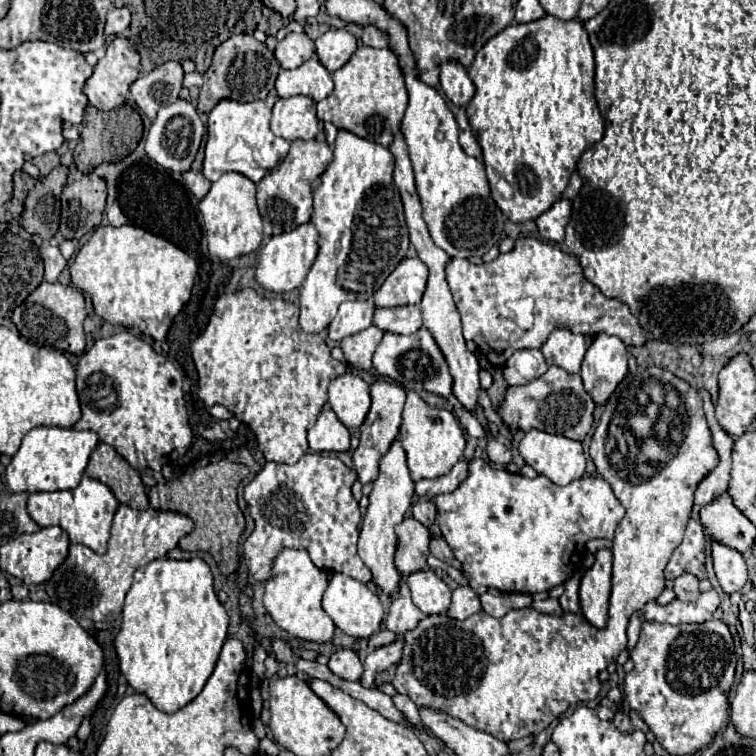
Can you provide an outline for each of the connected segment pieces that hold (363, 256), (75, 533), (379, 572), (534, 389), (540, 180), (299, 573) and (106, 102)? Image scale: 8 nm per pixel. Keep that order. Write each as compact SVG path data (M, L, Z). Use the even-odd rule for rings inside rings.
M341 129L333 153L333 163L311 185L311 223L319 235L319 253L299 287L299 323L307 333L321 333L343 301L371 299L409 249L409 231L401 197L393 185L393 155L389 149Z
M83 477L81 483L71 493L69 491L33 493L33 495L29 495L29 501L27 501L27 511L39 527L57 525L63 531L67 531L69 541L73 545L77 545L77 543L87 545L89 549L93 549L95 553L101 553L101 555L107 551L111 521L113 521L117 507L119 507L119 501L111 493L111 489L91 477Z
M395 439L379 463L379 475L373 481L373 491L369 493L369 507L363 517L361 537L359 537L359 557L373 571L373 583L377 583L391 597L397 595L397 581L399 581L399 573L393 565L393 555L397 545L395 525L403 521L405 511L411 507L411 499L415 493L413 487L415 483L409 477L405 449L401 447L401 439Z
M551 365L539 379L519 387L509 387L505 403L499 407L499 415L511 429L541 429L553 435L563 435L567 439L583 441L593 423L593 409L593 399L583 389L581 377L565 373L561 367Z
M551 15L527 25L513 23L483 45L469 67L469 77L475 83L475 97L467 105L467 119L483 149L493 199L513 223L537 219L561 199L579 157L587 147L599 143L605 133L605 123L595 99L593 49L583 23L575 19L561 21ZM527 43L531 43L533 49L527 49ZM499 179L505 179L513 187L511 199L505 199L495 191Z
M283 549L277 555L271 577L273 579L269 579L265 585L263 603L265 603L265 609L269 611L269 615L273 617L273 621L297 639L311 641L311 643L331 641L335 625L321 607L321 597L327 589L327 573L317 569L305 551Z
M113 39L107 47L107 53L93 69L93 75L87 79L83 93L89 99L89 105L93 105L99 111L111 111L115 107L121 107L125 103L125 97L129 93L131 83L139 77L139 53L133 49L133 45L127 39Z

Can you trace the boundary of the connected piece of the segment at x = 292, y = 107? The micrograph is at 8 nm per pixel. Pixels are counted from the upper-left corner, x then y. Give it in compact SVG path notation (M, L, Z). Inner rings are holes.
M303 95L279 99L273 107L271 131L287 141L313 139L319 131L315 101Z

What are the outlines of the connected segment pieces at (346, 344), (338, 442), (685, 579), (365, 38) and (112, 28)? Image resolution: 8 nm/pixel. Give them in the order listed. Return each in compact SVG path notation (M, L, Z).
M371 325L369 329L363 329L361 333L355 333L353 337L345 337L345 341L341 341L341 349L345 359L363 371L371 371L373 369L373 353L377 349L377 345L381 343L383 331L377 329L375 325Z
M323 409L315 421L315 425L307 431L307 441L313 451L347 451L349 449L349 431L335 417L331 409Z
M683 573L673 581L673 591L681 601L695 601L699 597L699 579L691 573Z
M367 25L367 27L363 29L361 41L363 41L363 45L367 45L367 47L389 49L389 35L383 33L383 31L381 31L379 27L375 27L375 25Z
M111 7L109 13L107 13L107 23L105 23L105 35L125 35L127 29L129 29L129 21L131 21L131 15L129 15L129 9L127 7Z

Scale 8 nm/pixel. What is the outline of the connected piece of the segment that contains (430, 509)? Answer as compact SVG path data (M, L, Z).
M419 501L417 505L413 505L411 513L413 513L413 519L417 519L421 525L431 527L433 521L435 521L435 513L437 513L437 509L435 509L433 501Z

